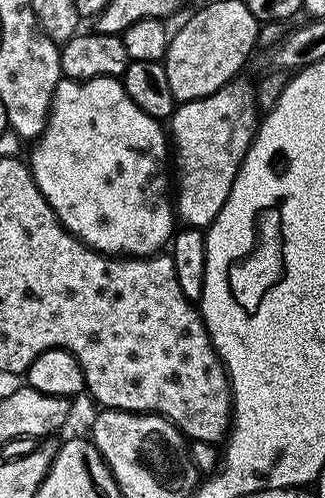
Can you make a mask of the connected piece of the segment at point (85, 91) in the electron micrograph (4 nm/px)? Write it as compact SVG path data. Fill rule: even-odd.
M99 77L89 81L61 79L58 83L46 127L31 146L32 177L65 229L98 253L150 257L161 252L174 236L174 201L170 193L168 197L170 141L165 126L160 125L126 95L123 80Z

